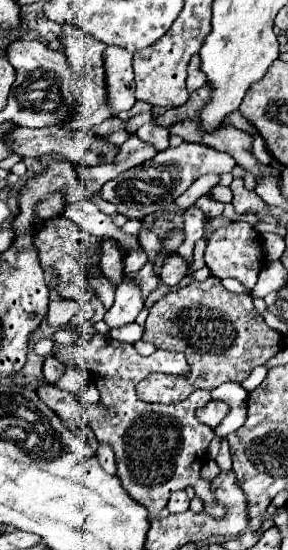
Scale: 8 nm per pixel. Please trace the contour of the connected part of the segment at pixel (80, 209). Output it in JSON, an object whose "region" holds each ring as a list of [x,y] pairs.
{"region":[[[78,201],[77,203],[68,205],[63,216],[71,219],[71,221],[75,221],[78,227],[81,227],[81,229],[90,234],[100,237],[111,237],[117,241],[121,241],[121,243],[125,243],[127,251],[133,251],[137,247],[137,235],[124,233],[113,223],[111,216],[101,212],[90,201],[86,201],[86,203]]]}

